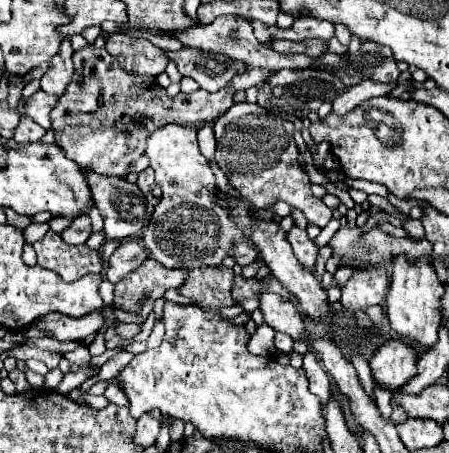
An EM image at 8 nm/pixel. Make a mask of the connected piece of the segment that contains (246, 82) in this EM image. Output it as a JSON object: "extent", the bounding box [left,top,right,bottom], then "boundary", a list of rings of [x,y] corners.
{"extent":[52,46,270,176],"boundary":[[[86,46],[84,50],[74,52],[74,64],[76,70],[72,82],[52,110],[52,130],[56,134],[56,144],[82,168],[90,168],[108,176],[128,174],[130,164],[134,164],[144,154],[146,140],[154,130],[166,124],[180,124],[200,130],[206,120],[214,122],[234,104],[234,92],[248,90],[270,76],[270,70],[246,68],[244,74],[234,76],[230,84],[218,92],[196,90],[192,94],[180,92],[178,96],[170,98],[154,76],[126,72],[120,66],[120,60],[106,48]]]}

